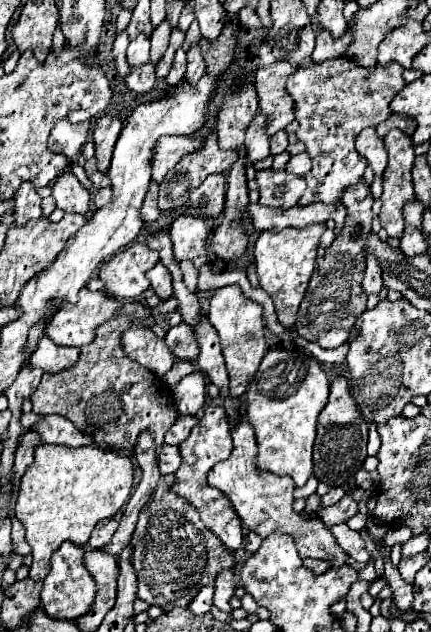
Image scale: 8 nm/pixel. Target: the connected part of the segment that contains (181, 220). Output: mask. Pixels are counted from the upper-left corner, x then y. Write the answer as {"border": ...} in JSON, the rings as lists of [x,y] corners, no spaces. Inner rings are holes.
{"border":[[[178,215],[170,225],[170,239],[174,245],[174,259],[184,261],[190,259],[196,263],[196,267],[202,267],[206,257],[206,239],[208,239],[208,227],[206,221],[192,215]]]}

